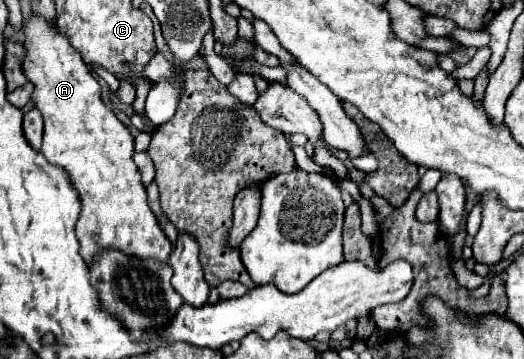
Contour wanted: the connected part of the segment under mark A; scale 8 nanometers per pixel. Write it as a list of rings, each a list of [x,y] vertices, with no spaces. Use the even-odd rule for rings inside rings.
[[[31,16],[23,26],[23,34],[23,46],[27,50],[23,70],[27,80],[35,84],[31,100],[45,120],[41,152],[51,164],[69,172],[79,192],[81,218],[77,222],[77,238],[85,264],[91,266],[101,250],[121,250],[127,256],[141,260],[155,258],[165,264],[171,254],[171,242],[147,206],[145,186],[133,162],[131,132],[103,104],[99,82],[55,26]]]

